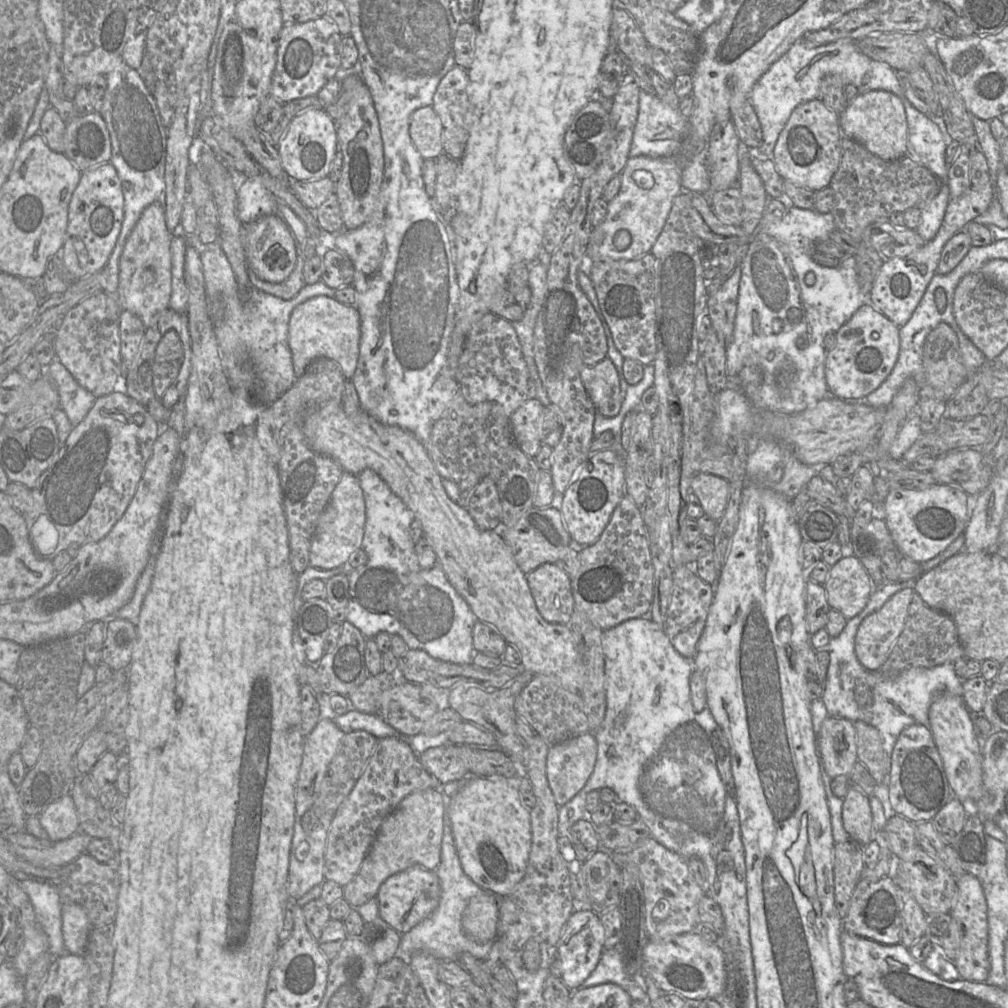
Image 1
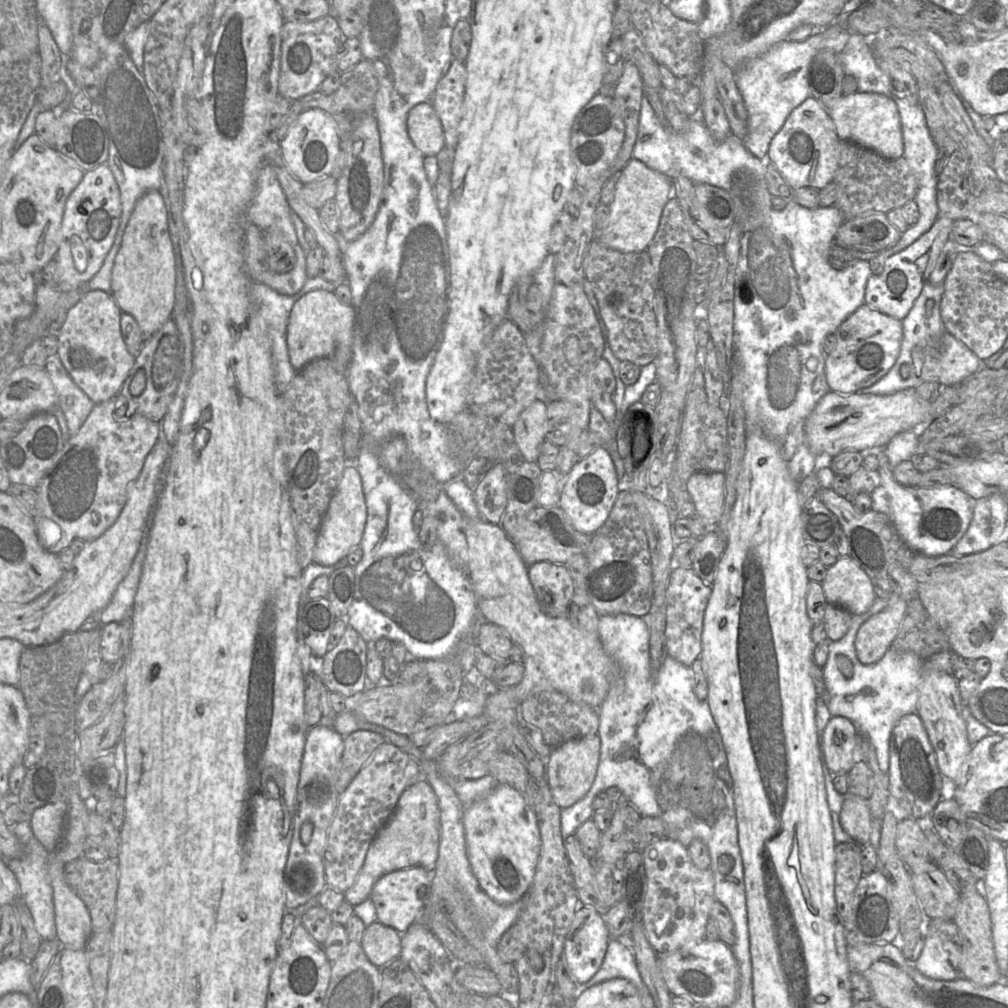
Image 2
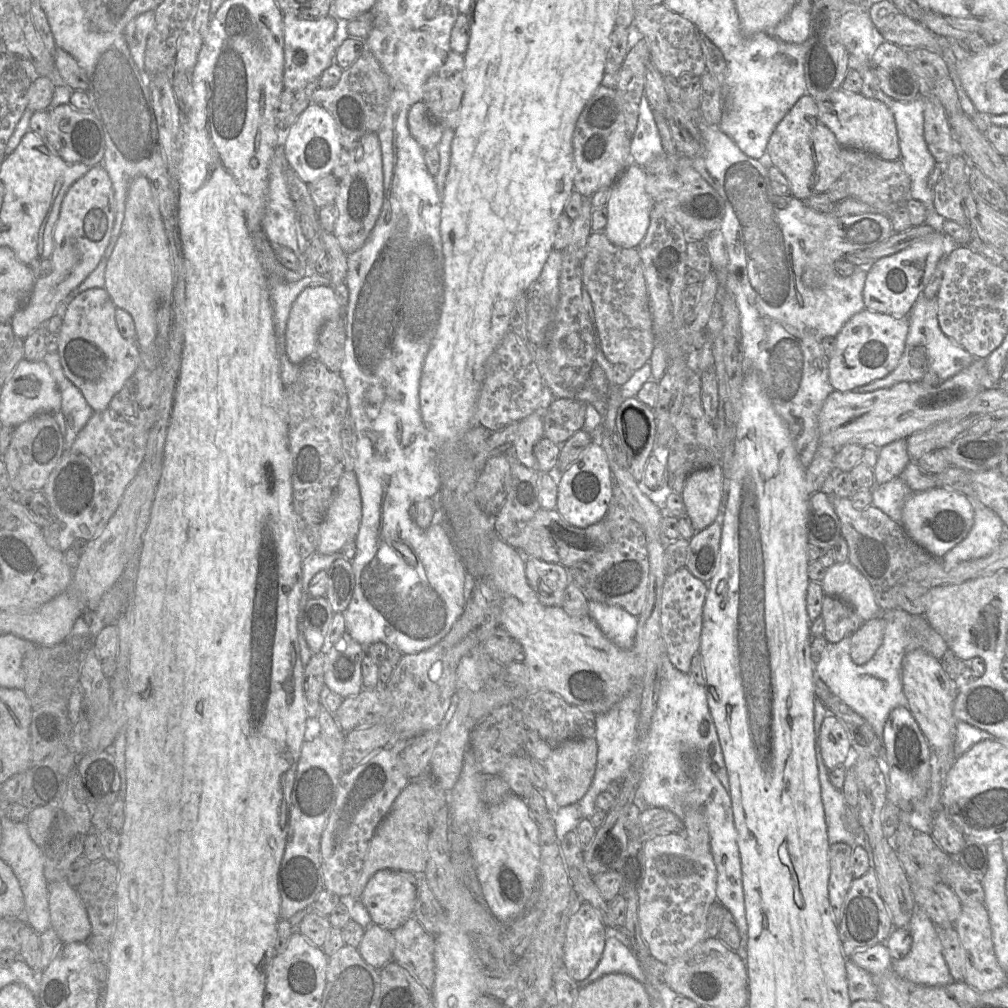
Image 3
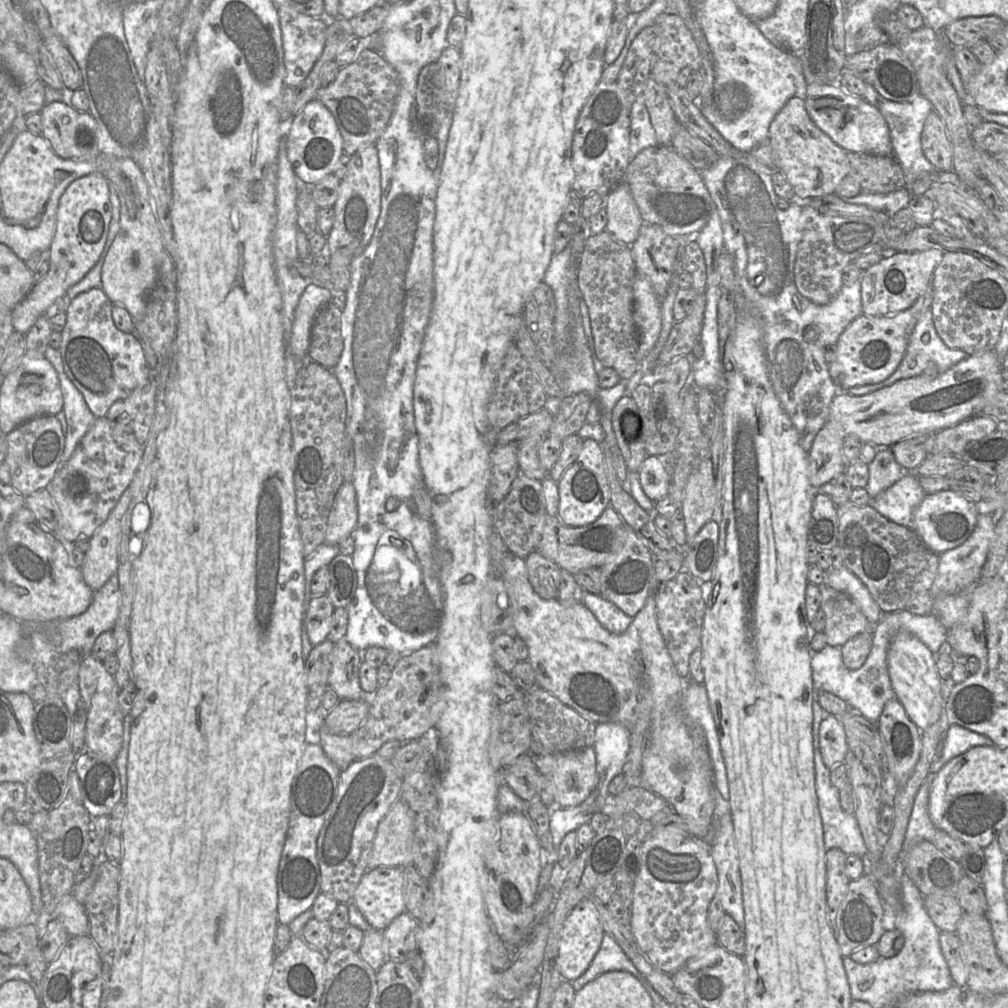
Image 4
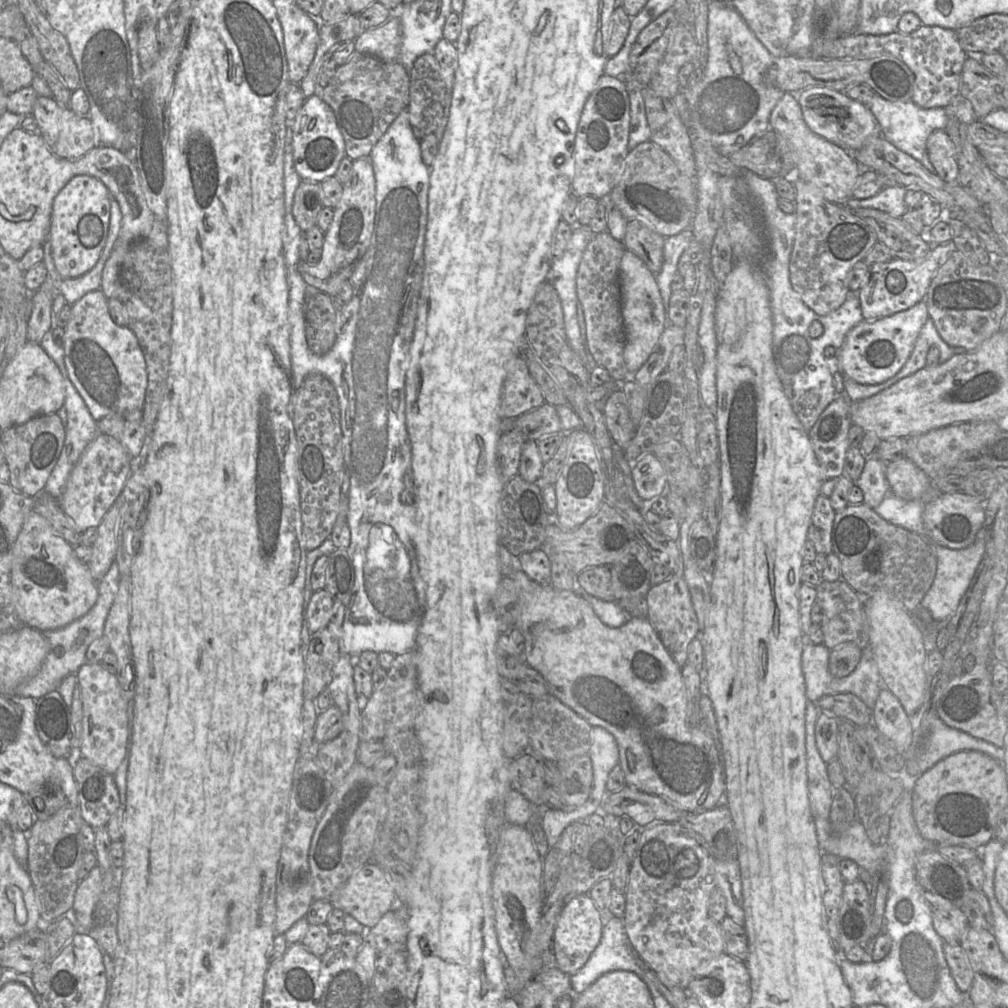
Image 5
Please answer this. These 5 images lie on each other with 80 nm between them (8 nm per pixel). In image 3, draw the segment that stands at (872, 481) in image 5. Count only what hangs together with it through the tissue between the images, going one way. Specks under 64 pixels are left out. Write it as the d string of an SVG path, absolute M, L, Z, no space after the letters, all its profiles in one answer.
M906 439L895 440L881 447L880 451L876 453L877 462L873 467L875 485L880 485L899 477L910 461Z

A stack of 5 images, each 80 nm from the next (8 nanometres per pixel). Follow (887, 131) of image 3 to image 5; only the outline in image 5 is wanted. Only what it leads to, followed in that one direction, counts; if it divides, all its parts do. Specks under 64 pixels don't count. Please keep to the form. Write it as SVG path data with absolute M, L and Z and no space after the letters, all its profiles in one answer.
M809 87L794 96L799 102L803 119L809 129L847 151L857 151L869 137L881 134L879 124L868 106L852 100L845 92L824 87Z

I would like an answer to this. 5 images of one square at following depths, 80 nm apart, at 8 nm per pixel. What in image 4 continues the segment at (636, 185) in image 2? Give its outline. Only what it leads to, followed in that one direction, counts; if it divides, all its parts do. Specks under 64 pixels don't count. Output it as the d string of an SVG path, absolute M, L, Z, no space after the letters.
M623 180L607 196L608 231L617 241L631 245L643 222L628 184Z

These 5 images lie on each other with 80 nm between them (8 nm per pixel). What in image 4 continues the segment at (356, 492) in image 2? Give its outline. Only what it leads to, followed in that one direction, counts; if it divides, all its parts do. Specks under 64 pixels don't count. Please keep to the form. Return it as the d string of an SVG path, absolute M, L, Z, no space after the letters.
M344 481L339 488L331 509L325 542L338 544L353 533L358 519L356 490L352 482Z

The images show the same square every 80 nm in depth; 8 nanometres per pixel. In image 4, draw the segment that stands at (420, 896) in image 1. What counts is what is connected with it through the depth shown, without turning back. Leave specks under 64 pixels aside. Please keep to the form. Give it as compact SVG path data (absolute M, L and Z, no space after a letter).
M378 866L364 872L351 902L357 906L372 928L384 930L394 918L406 911L403 882L402 867Z

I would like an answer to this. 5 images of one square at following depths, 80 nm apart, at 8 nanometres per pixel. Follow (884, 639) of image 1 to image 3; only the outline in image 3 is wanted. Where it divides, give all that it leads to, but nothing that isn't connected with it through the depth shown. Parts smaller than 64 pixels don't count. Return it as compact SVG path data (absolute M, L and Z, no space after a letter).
M881 616L865 621L851 634L850 656L856 665L864 665L881 646L885 630L885 620Z

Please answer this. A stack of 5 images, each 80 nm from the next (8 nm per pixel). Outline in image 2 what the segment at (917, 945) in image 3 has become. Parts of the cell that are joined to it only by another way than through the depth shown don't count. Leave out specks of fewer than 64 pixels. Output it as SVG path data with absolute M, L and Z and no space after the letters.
M937 935L925 936L924 948L914 966L922 975L933 980L952 981L960 976L960 972L948 961L942 941Z

